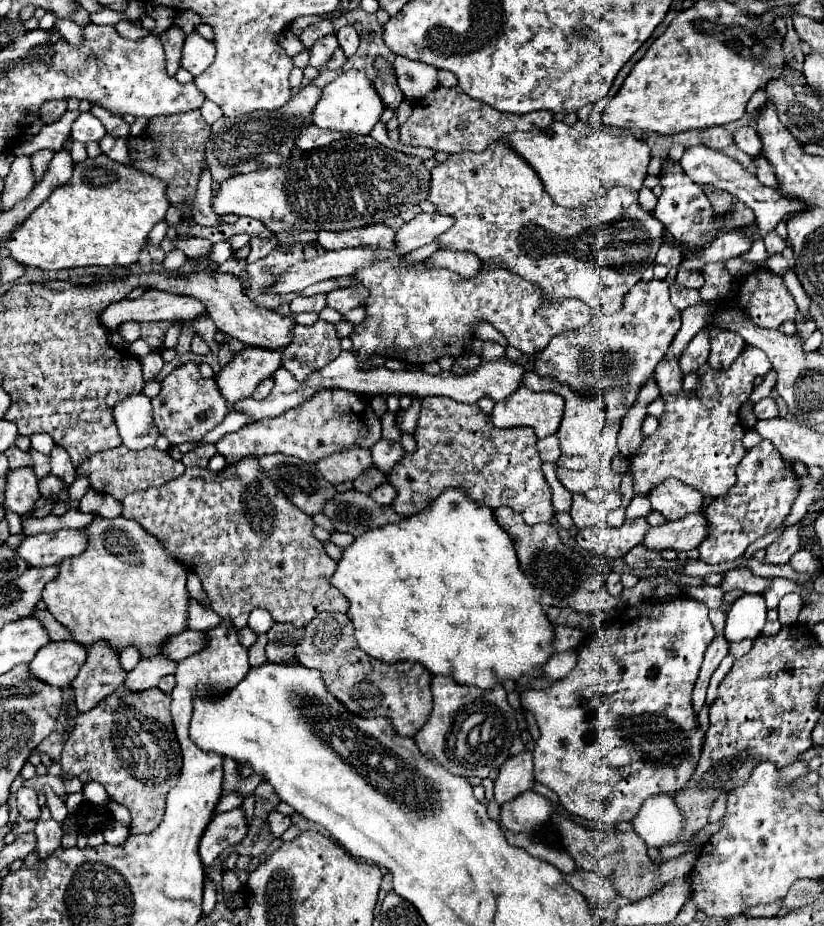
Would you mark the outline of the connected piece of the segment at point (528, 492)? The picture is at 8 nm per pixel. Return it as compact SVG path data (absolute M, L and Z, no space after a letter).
M424 398L422 410L418 416L418 424L414 430L416 450L406 452L398 466L386 474L386 480L396 488L396 498L392 502L392 508L402 514L410 516L426 508L444 488L458 486L468 492L470 498L488 504L492 510L500 506L510 506L514 512L522 514L524 520L532 524L540 522L552 522L554 508L550 502L550 488L542 474L542 460L538 458L536 450L536 434L530 428L496 428L490 420L490 414L482 412L478 406L462 404L452 398Z

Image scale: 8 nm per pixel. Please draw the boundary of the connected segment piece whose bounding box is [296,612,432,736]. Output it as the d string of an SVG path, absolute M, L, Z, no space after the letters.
M322 612L306 624L306 636L298 646L298 662L320 670L326 688L358 716L388 716L402 736L414 736L432 710L432 674L420 662L386 664L360 650L352 622L344 612Z

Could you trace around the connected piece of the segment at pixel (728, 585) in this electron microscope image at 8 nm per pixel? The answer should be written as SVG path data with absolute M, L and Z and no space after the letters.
M746 564L724 572L724 578L722 578L722 584L720 584L720 588L722 588L724 592L730 592L730 590L762 592L766 586L768 586L768 578L758 578L758 576L754 576Z

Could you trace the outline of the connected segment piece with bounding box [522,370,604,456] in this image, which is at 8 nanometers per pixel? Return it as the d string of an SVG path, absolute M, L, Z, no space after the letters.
M526 372L524 378L522 378L522 386L534 390L534 388L546 388L550 392L556 392L560 394L564 400L566 400L566 408L564 408L564 418L560 422L560 428L556 432L558 440L560 440L560 450L562 450L562 456L584 456L584 452L588 448L592 448L592 436L596 436L602 426L604 426L604 402L596 396L596 398L582 398L578 394L574 394L572 390L568 390L568 386L562 386L550 378L542 378L534 372Z

